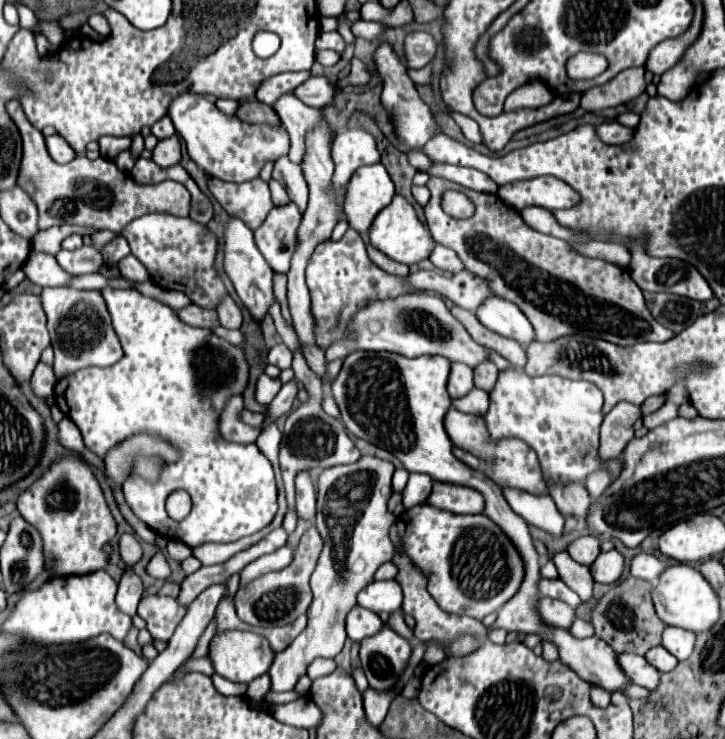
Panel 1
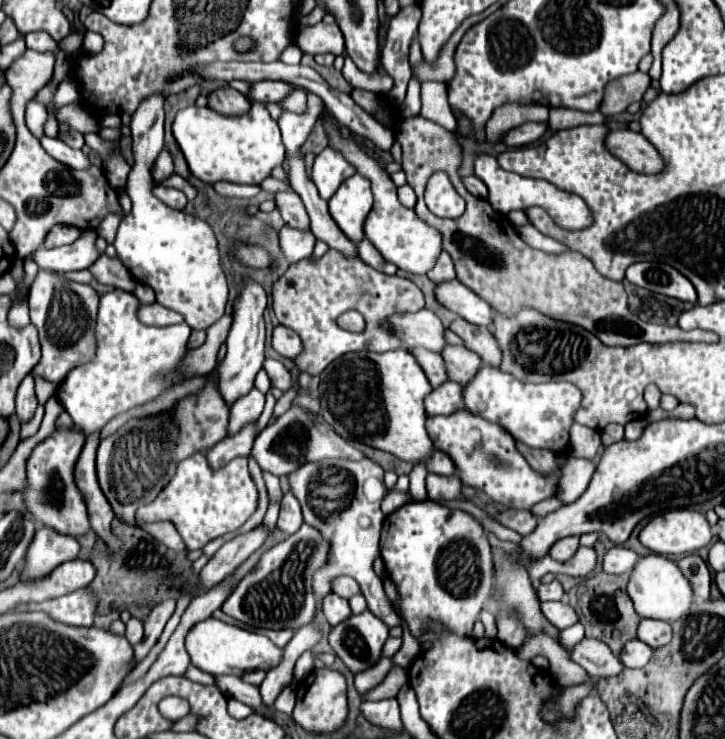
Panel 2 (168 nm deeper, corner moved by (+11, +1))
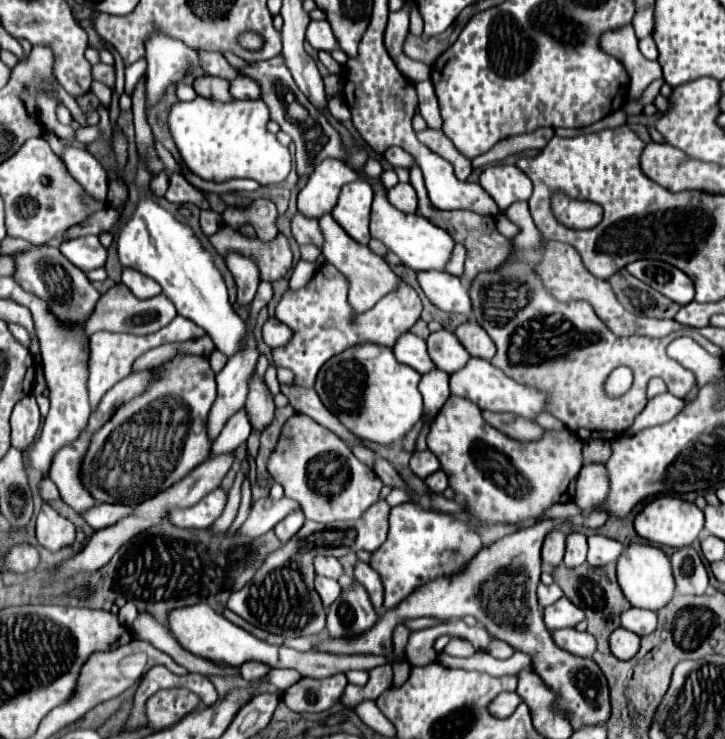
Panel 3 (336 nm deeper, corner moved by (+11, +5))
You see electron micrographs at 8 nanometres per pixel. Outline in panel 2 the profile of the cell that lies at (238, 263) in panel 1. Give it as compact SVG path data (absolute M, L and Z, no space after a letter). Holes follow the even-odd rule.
M245 281L243 291L235 303L235 321L227 337L227 355L219 365L219 393L225 397L225 403L231 405L237 401L237 397L243 397L253 389L253 381L257 371L263 367L263 345L265 345L265 323L263 323L263 311L267 307L267 293L263 287L255 281Z

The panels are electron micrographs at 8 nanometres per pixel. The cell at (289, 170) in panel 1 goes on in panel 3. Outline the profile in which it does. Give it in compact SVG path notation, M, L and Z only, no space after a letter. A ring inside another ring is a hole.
M297 211L293 215L293 219L291 219L291 233L293 233L293 237L295 237L295 241L299 245L303 245L303 243L315 243L315 245L321 247L323 237L321 237L321 231L317 227L317 219L307 217L301 211Z

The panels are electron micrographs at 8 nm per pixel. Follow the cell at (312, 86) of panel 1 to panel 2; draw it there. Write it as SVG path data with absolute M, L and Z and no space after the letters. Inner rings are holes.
M257 81L251 83L249 87L249 101L263 101L263 103L271 103L271 101L281 101L287 97L287 93L291 91L291 87L283 81Z

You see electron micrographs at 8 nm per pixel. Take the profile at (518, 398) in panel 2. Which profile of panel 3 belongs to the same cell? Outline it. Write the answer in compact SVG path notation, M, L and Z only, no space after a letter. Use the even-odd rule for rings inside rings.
M477 357L469 359L465 369L451 375L449 383L451 383L451 393L453 395L473 401L481 411L515 413L515 415L531 419L531 421L535 421L537 415L545 413L545 403L547 403L547 401L543 401L543 397L547 397L545 393L541 393L535 387L525 387L525 385L513 381L511 377L505 377L505 373L501 369L493 367L485 359L477 359Z

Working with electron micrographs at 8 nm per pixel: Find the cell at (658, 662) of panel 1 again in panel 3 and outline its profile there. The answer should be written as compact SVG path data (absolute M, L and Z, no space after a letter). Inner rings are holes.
M617 629L617 631L613 631L609 645L611 645L611 651L617 659L629 661L637 655L637 651L641 647L641 637L637 637L635 633L631 633L627 629Z

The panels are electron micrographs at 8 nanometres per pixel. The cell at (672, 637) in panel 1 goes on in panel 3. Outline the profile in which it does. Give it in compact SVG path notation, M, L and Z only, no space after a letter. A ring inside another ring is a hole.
M631 607L629 611L625 611L621 615L621 625L633 633L637 633L639 637L645 637L645 635L651 635L657 631L657 613L653 611L645 611L645 609L637 609L637 607Z

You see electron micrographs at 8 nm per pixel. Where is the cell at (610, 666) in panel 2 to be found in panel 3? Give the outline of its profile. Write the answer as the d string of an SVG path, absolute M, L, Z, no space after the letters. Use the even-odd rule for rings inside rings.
M559 629L559 631L553 631L553 641L563 651L569 651L577 657L593 657L593 653L597 651L597 641L587 631L579 633L575 629Z

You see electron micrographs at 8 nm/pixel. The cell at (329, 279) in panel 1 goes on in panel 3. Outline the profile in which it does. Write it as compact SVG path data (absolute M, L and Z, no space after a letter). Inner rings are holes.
M323 263L305 287L297 291L287 289L281 301L277 303L275 315L279 321L283 321L293 329L293 341L289 341L289 345L281 349L275 349L273 361L277 367L291 369L295 373L297 385L313 387L315 377L323 367L323 363L353 345L377 343L393 347L401 337L401 333L407 333L415 325L423 309L417 291L409 283L399 281L399 285L391 293L387 293L383 299L375 303L375 307L357 315L357 321L351 321L349 317L353 315L353 311L347 303L347 291L349 291L347 277L331 263Z

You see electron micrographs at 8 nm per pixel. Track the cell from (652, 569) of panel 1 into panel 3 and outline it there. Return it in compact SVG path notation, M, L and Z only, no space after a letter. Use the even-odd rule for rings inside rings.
M591 535L589 539L589 553L587 553L587 563L593 567L601 567L607 563L613 563L619 559L623 553L623 545L619 541L607 539L603 535Z

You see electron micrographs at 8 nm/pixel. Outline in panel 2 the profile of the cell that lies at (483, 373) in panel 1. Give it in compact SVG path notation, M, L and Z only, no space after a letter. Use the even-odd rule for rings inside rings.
M445 345L441 357L445 361L445 369L449 369L449 379L459 385L467 385L481 367L477 353L465 349L463 345Z

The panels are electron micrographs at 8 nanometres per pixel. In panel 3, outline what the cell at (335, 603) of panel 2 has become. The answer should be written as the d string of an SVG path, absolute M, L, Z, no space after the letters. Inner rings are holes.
M315 577L315 591L319 593L325 607L331 607L331 603L341 595L341 587L337 581L329 581L325 577Z

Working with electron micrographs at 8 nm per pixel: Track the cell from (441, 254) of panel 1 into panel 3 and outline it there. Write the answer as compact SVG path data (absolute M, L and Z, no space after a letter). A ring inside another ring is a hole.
M455 245L453 253L451 253L451 259L445 265L445 271L451 273L451 275L461 277L461 273L463 273L463 261L465 261L465 247L463 245Z

